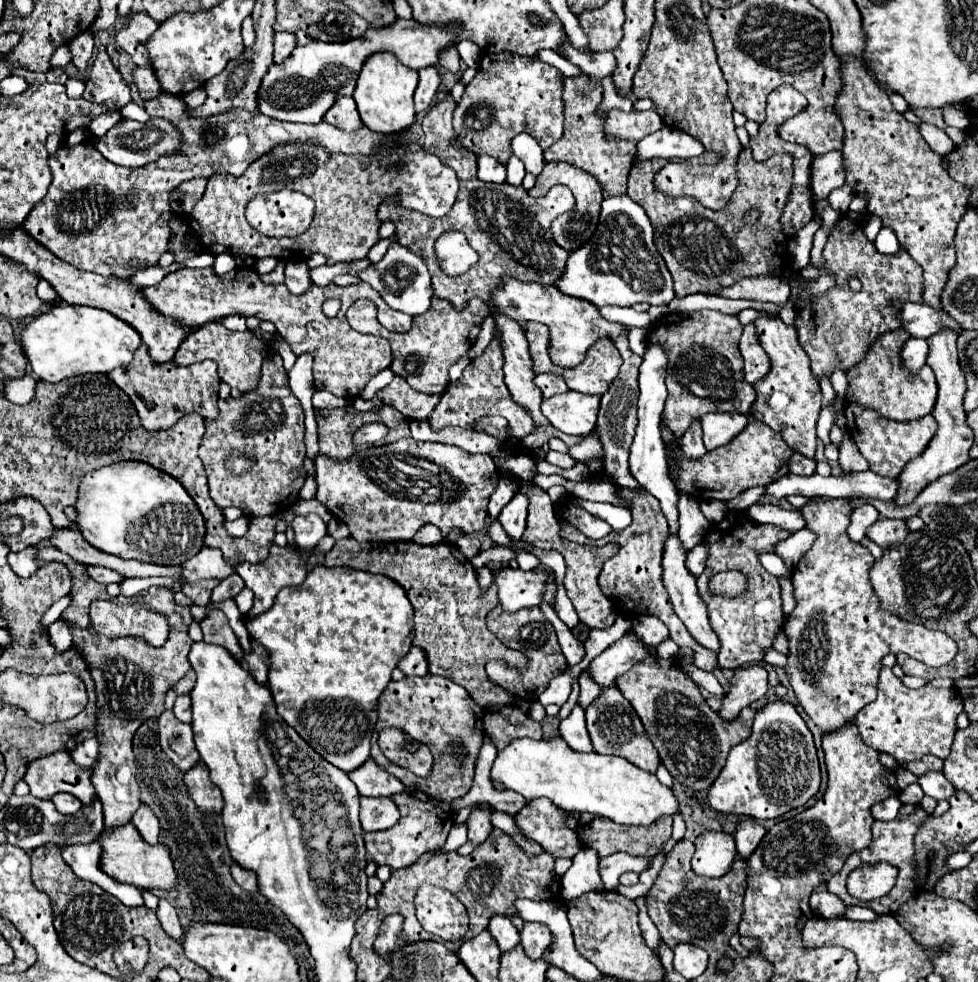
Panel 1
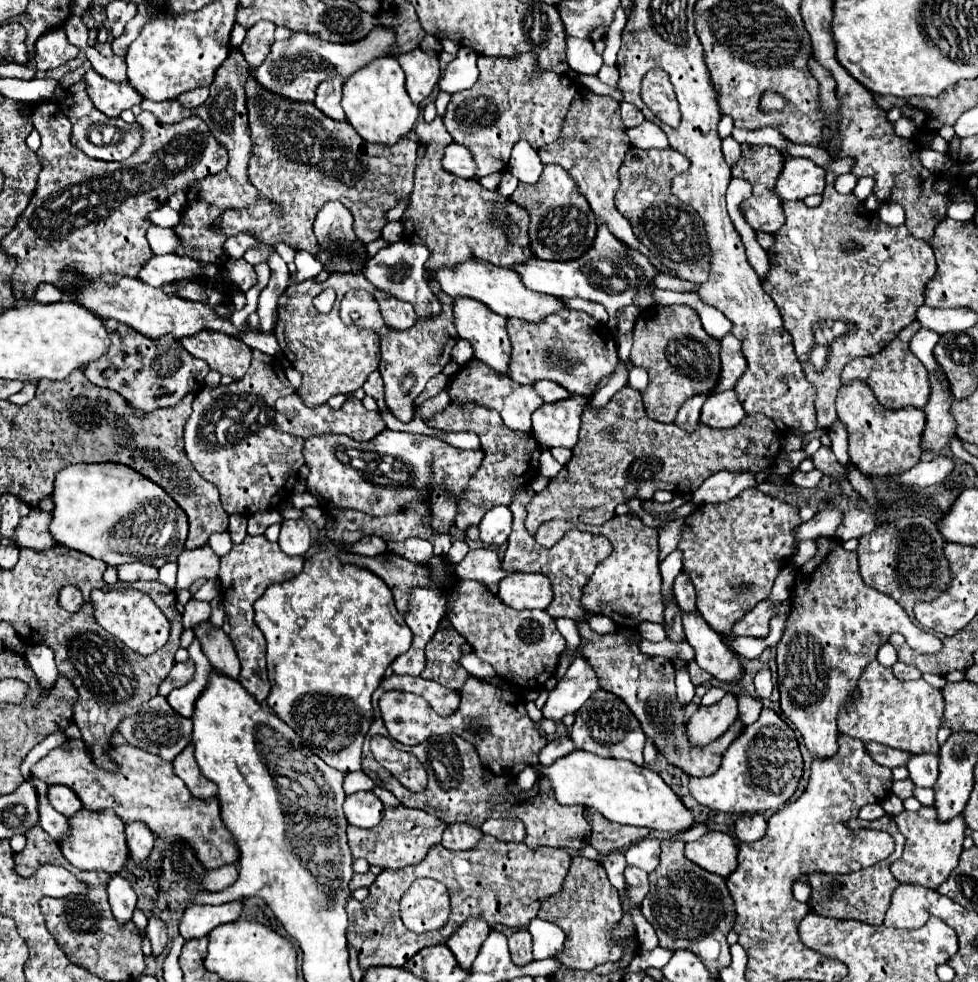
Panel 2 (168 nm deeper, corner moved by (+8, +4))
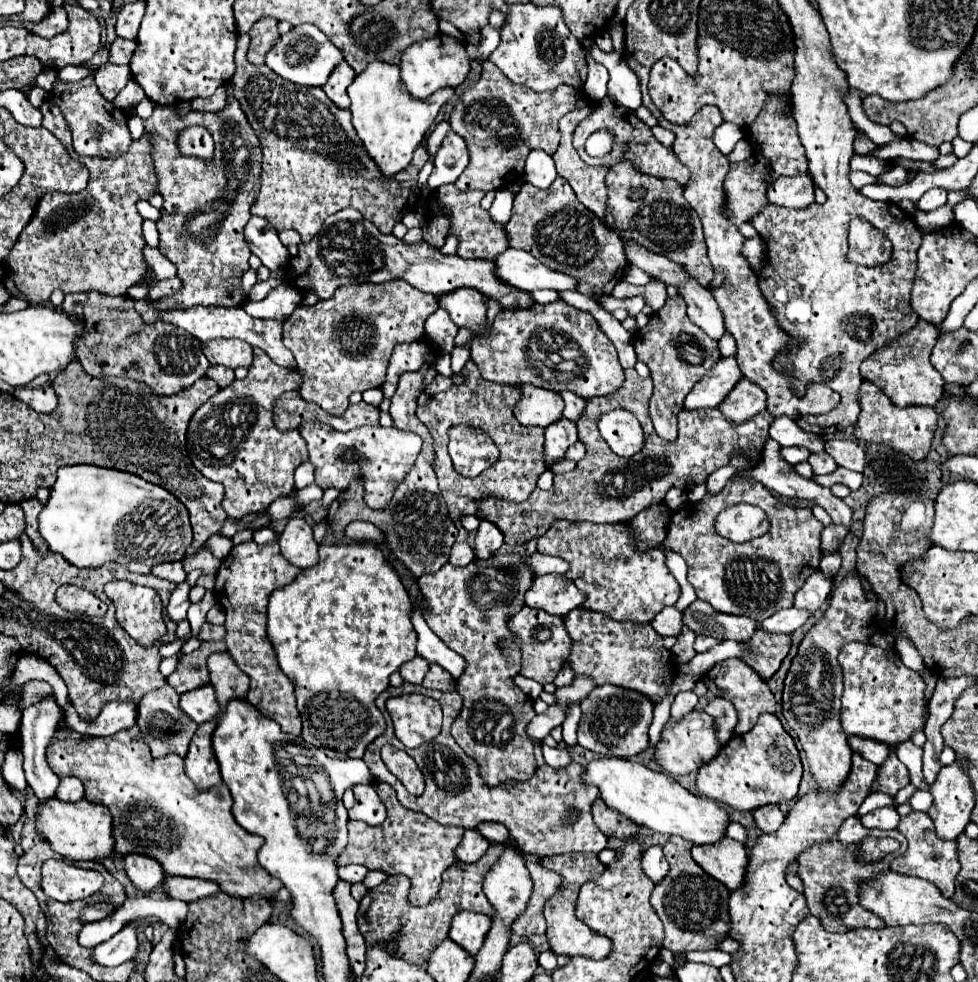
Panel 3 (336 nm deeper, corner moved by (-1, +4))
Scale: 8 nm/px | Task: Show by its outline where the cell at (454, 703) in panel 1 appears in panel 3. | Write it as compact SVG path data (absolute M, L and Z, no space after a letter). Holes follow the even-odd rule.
M402 683L400 687L388 687L384 691L384 699L404 695L404 693L420 693L426 697L436 699L442 705L444 711L444 725L436 739L422 743L418 749L408 749L408 755L418 763L426 777L426 791L424 795L416 797L406 791L406 787L394 779L394 775L386 769L386 765L380 759L382 745L390 743L398 749L406 749L394 735L392 723L388 723L386 731L366 749L366 755L362 757L366 765L370 767L376 781L386 781L396 789L398 801L412 811L420 811L428 815L430 819L442 823L442 825L458 825L464 829L476 829L484 821L502 823L508 827L510 837L518 843L520 851L536 855L536 857L554 857L562 853L582 851L582 853L600 853L608 845L608 837L596 827L592 821L592 803L596 801L596 787L582 787L580 775L582 765L572 763L566 769L552 769L552 767L540 767L536 773L526 781L506 781L496 787L488 787L484 779L480 777L480 765L466 755L466 751L454 741L450 735L450 725L458 717L462 709L462 697L460 693L444 693L426 689L422 685L414 683Z

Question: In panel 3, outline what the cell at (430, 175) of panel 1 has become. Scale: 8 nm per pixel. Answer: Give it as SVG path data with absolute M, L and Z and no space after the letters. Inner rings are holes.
M240 33L232 83L234 97L246 111L264 153L262 187L252 215L268 219L276 231L294 229L302 235L302 243L310 243L328 215L342 207L358 207L380 233L390 235L404 213L416 207L418 173L428 159L426 149L418 147L406 169L394 177L384 177L358 139L348 109L334 107L320 87L298 87L278 79L266 65L252 65L246 59L248 47L250 37Z

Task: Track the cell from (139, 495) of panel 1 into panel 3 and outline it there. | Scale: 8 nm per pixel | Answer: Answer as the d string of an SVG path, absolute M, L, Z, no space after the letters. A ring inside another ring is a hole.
M68 465L58 469L58 481L50 489L50 499L40 513L40 535L46 539L50 551L66 555L66 561L76 567L98 567L108 561L124 565L136 561L152 567L166 561L180 561L192 545L188 509L172 493L134 473L96 465Z

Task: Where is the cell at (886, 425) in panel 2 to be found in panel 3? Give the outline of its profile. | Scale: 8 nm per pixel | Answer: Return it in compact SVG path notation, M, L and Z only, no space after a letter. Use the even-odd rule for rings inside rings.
M864 381L860 391L858 391L858 403L860 403L860 415L854 425L854 435L858 441L864 443L874 443L874 445L886 445L914 461L926 459L934 431L938 425L938 413L932 407L920 407L920 405L910 405L910 407L896 407L882 391L878 385L872 381Z

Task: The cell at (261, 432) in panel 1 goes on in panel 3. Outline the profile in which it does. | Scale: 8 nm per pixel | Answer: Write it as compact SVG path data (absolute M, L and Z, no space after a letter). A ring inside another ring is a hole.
M254 349L254 361L248 369L248 375L242 381L234 381L228 387L220 389L214 397L210 397L190 421L188 427L188 453L194 467L208 479L218 481L226 487L226 495L222 501L224 511L230 519L240 519L246 513L260 511L268 507L274 499L290 495L294 491L294 471L298 465L308 461L306 441L298 431L278 431L274 427L274 403L286 391L296 391L302 383L302 377L294 369L280 367L272 363L272 359L262 349Z

